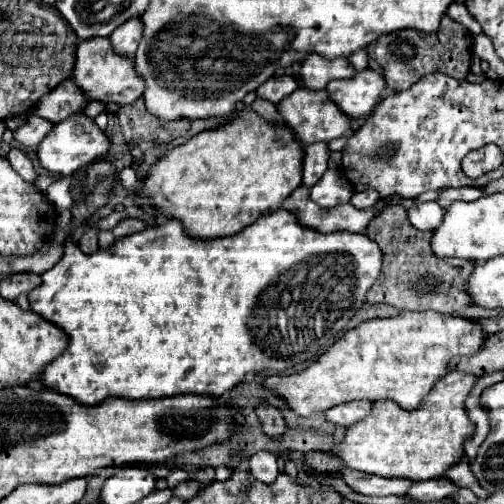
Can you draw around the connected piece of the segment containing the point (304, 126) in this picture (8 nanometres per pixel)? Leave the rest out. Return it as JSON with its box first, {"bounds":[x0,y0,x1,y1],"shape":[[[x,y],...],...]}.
{"bounds":[277,88,353,144],"shape":[[[297,88],[293,94],[283,98],[277,104],[277,110],[287,126],[293,128],[295,136],[303,144],[313,144],[313,142],[331,142],[341,136],[353,134],[351,130],[351,118],[343,114],[335,102],[331,102],[327,90],[307,90],[307,88]]]}

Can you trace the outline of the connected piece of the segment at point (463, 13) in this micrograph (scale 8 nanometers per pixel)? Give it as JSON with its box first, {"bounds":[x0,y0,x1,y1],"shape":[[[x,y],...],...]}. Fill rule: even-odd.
{"bounds":[447,2,481,34],"shape":[[[453,2],[447,10],[447,16],[451,16],[453,20],[457,20],[459,24],[463,24],[471,34],[481,34],[481,26],[479,22],[467,12],[467,6],[461,2]]]}

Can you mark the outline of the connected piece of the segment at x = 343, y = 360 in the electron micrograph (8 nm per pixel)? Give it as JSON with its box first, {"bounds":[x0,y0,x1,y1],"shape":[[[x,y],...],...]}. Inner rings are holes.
{"bounds":[265,312,487,416],"shape":[[[401,312],[393,318],[373,318],[351,328],[341,340],[337,340],[317,362],[307,370],[291,376],[269,376],[265,386],[283,396],[299,416],[311,416],[313,412],[329,410],[337,404],[351,400],[395,400],[405,410],[415,410],[433,390],[435,382],[449,372],[449,360],[455,354],[477,354],[483,350],[487,336],[477,322],[471,318],[453,318],[451,314],[435,312]]]}

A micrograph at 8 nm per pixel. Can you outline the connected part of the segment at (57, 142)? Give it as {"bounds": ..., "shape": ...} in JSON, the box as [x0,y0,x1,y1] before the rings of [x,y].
{"bounds":[37,114,111,176],"shape":[[[71,114],[63,122],[55,124],[53,130],[43,138],[43,142],[39,144],[37,156],[39,156],[43,168],[57,172],[61,176],[71,176],[79,168],[91,166],[97,160],[105,158],[109,154],[109,150],[111,150],[109,136],[95,124],[93,118],[89,118],[87,114]]]}

